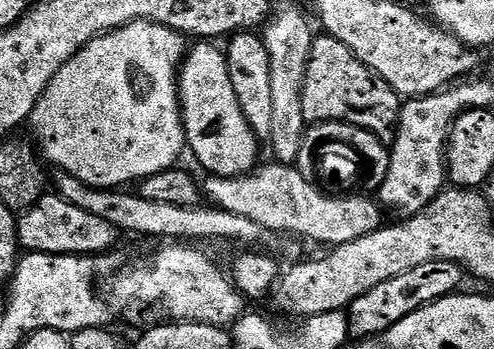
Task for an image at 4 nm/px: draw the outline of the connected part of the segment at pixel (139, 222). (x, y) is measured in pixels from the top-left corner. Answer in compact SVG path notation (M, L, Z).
M59 171L56 178L55 191L57 195L63 197L64 200L70 201L72 205L80 206L84 210L89 210L92 214L96 214L99 217L106 218L112 226L118 230L128 230L130 232L136 232L138 234L144 234L146 236L166 236L168 240L186 240L190 234L200 234L200 242L204 242L204 234L220 234L224 240L242 240L244 242L260 242L268 236L268 232L265 228L261 227L257 222L243 217L242 215L236 215L236 213L230 213L215 206L197 206L195 208L171 206L169 203L158 202L157 200L142 199L139 194L132 192L128 194L126 190L113 190L113 189L98 189L91 187L91 185L84 183L81 179L71 175L69 172Z

